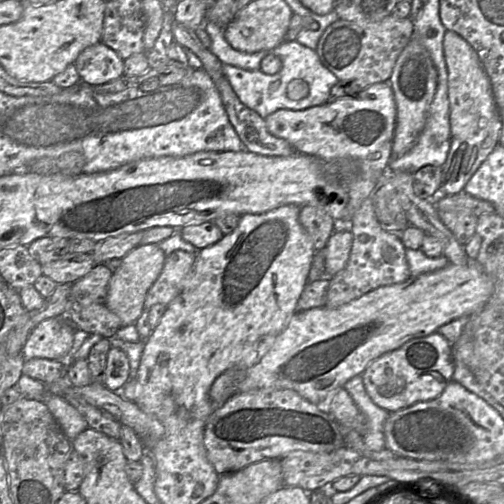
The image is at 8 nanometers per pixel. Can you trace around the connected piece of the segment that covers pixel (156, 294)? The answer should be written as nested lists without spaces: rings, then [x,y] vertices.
[[[176,250],[166,256],[160,275],[146,295],[144,308],[149,310],[155,304],[167,306],[181,292],[195,259],[196,254],[183,250]]]

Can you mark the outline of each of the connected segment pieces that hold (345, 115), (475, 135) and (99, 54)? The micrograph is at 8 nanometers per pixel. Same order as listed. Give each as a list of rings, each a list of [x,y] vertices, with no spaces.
[[[388,82],[374,83],[357,94],[304,110],[279,109],[264,120],[272,135],[286,140],[298,153],[314,156],[327,163],[341,160],[354,160],[357,163],[357,172],[346,180],[349,201],[345,209],[345,225],[348,225],[362,202],[372,195],[388,172],[388,164],[393,158],[396,103]]]
[[[450,30],[445,32],[443,50],[448,71],[451,143],[447,159],[441,167],[439,193],[455,195],[464,191],[467,181],[499,144],[502,123],[490,80],[476,51],[460,35]]]
[[[102,41],[85,48],[74,64],[80,81],[91,86],[112,82],[124,73],[124,60]]]

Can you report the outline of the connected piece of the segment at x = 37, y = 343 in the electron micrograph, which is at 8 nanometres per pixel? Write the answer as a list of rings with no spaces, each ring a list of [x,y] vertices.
[[[64,316],[40,322],[30,333],[23,348],[25,360],[46,358],[67,361],[77,329]]]

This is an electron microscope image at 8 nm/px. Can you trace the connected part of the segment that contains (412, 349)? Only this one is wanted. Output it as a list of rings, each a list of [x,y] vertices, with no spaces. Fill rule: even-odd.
[[[435,331],[413,338],[398,349],[372,361],[362,373],[362,380],[371,400],[391,413],[417,402],[435,399],[453,380],[453,373],[453,345]]]

